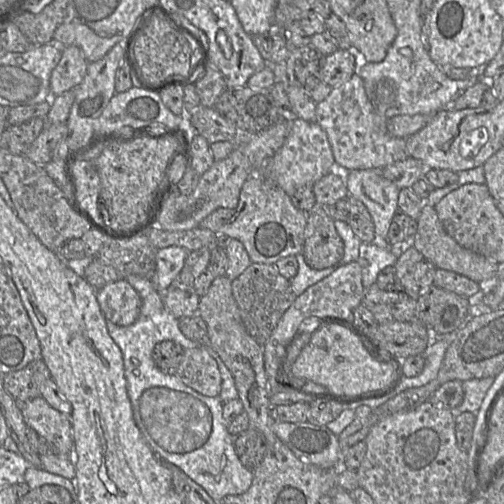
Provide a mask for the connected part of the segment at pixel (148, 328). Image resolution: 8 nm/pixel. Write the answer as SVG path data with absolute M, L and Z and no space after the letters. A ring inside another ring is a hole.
M129 275L126 277L126 280L142 299L139 317L129 326L117 326L110 321L107 321L106 324L110 337L122 352L126 388L137 427L150 448L163 462L172 464L182 470L190 479L202 487L216 503L219 503L227 495L240 495L244 493L251 486L253 473L242 465L235 453L234 437L228 433L227 426L223 421L223 402L218 397L204 396L189 388L176 374L162 372L153 361L152 351L159 342L174 341L184 349L203 348L215 360L221 360L221 358L211 345L202 346L198 342L191 341L184 336L179 328L179 319L166 308L162 294L156 290L151 279Z

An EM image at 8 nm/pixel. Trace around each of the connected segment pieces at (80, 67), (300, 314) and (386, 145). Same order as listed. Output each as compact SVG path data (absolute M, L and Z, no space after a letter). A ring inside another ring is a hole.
M77 46L62 48L62 57L50 77L51 97L75 89L83 81L89 64Z
M354 261L338 267L332 274L308 287L296 297L292 305L285 311L273 333L263 345L264 369L267 377L268 398L276 391L275 376L279 359L288 340L303 325L308 318L351 318L354 310L362 304L364 287L362 285L362 266Z
M356 73L344 84L334 87L328 97L317 104L316 120L326 132L337 168L342 170L342 172L357 169L382 169L409 157L406 148L406 138L394 137L388 132L388 119L374 110L365 92L364 82Z

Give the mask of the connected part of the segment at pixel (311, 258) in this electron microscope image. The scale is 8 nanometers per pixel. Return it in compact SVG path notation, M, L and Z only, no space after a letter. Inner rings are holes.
M316 205L307 213L303 256L307 265L323 270L341 261L344 244L325 206Z

